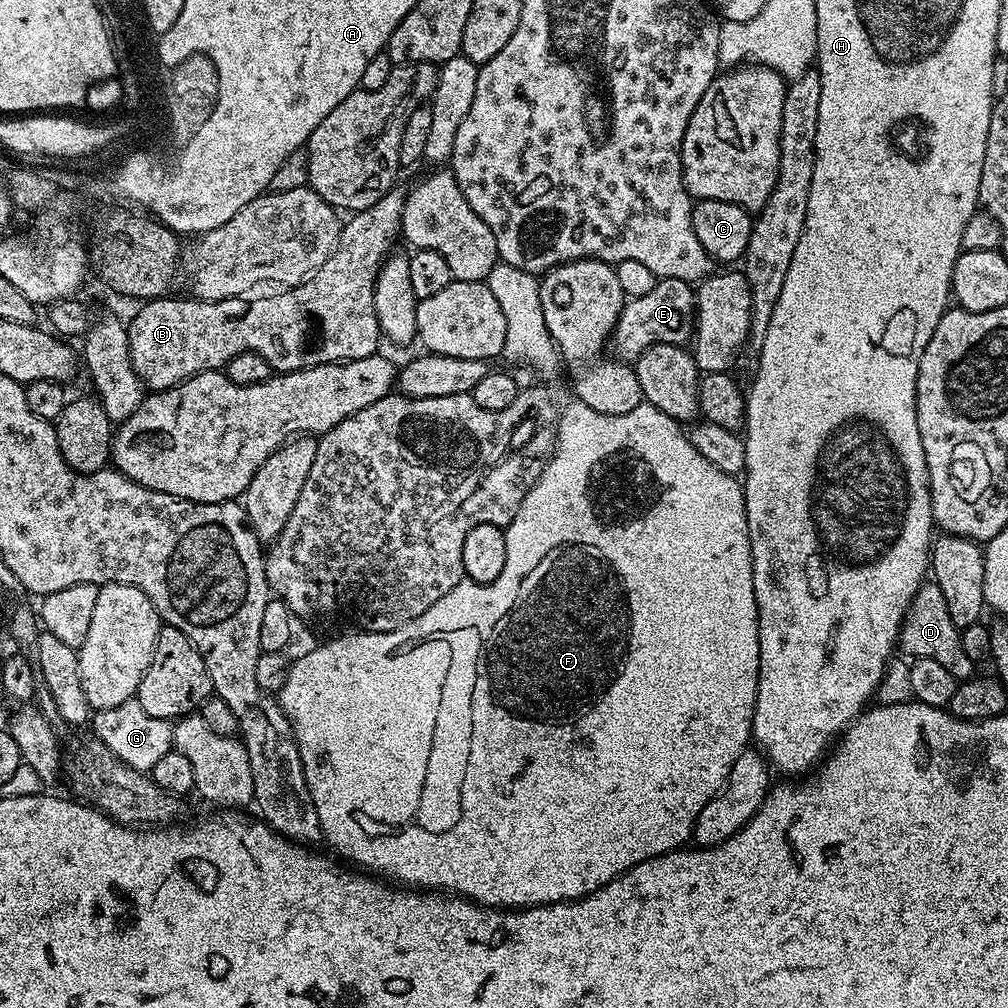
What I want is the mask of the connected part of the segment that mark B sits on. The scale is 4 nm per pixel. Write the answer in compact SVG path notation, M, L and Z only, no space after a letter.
M399 190L387 192L382 198L378 198L378 202L374 202L374 206L370 206L361 212L353 212L343 221L340 237L336 243L336 248L330 254L330 258L326 258L326 262L322 262L322 266L318 271L312 273L302 284L293 284L285 287L283 290L276 290L273 296L260 296L257 300L248 301L248 298L231 296L228 300L198 300L195 298L187 298L188 300L172 300L173 298L161 298L158 300L150 300L139 305L140 308L136 312L133 320L127 321L128 341L130 342L130 362L134 366L134 370L138 374L138 378L143 382L145 389L151 390L153 393L161 392L167 388L175 388L177 384L183 380L189 380L191 376L197 376L203 372L215 372L222 370L230 362L230 358L234 358L234 354L242 354L243 352L253 352L254 354L262 354L262 358L266 358L266 362L270 362L270 366L277 373L293 372L294 370L302 370L310 366L318 366L319 364L339 364L358 358L366 358L367 356L377 355L377 348L382 337L378 324L378 318L375 316L374 310L374 290L375 280L378 278L379 270L383 266L385 260L397 246L396 239L399 241L402 236L400 223L404 214L404 198L405 193Z

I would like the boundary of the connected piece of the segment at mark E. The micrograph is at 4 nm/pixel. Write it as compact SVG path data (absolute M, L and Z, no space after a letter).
M663 278L655 281L649 292L636 296L625 303L610 337L610 352L621 362L634 362L652 344L687 345L694 335L694 288L687 280Z

